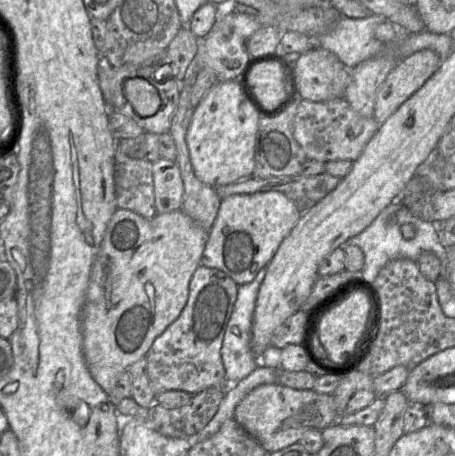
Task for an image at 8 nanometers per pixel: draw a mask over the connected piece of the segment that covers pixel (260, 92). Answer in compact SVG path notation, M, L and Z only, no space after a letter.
M275 61L256 64L247 78L250 94L265 108L274 108L283 98L282 72Z

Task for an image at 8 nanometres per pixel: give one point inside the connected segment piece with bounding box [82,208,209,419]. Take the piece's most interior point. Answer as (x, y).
(139, 284)

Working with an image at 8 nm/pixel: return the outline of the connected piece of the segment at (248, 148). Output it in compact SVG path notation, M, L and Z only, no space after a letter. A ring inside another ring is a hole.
M236 80L217 82L194 109L186 134L195 175L216 188L253 176L260 116L245 98Z

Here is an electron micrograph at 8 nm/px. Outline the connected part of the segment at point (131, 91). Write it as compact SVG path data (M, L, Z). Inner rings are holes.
M127 79L123 84L123 92L134 112L142 118L155 115L160 108L157 89L145 79Z

